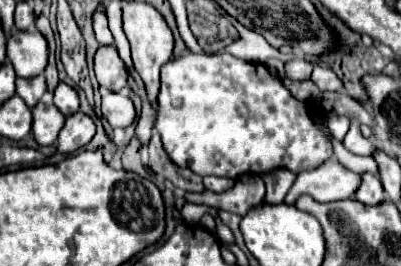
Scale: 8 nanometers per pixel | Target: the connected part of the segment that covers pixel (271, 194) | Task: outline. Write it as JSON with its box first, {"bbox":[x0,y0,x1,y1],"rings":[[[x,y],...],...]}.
{"bbox":[261,168,295,202],"rings":[[[277,168],[277,170],[271,170],[271,172],[265,172],[261,174],[265,186],[267,186],[267,196],[265,196],[265,202],[283,202],[285,200],[285,194],[289,192],[289,188],[293,186],[295,182],[295,172],[291,170],[285,170],[285,168]]]}

